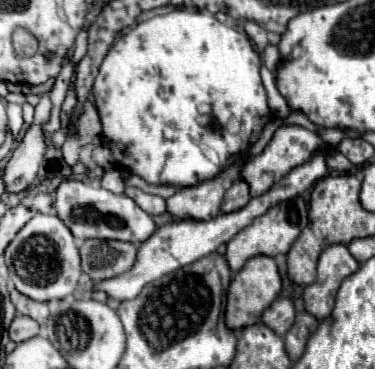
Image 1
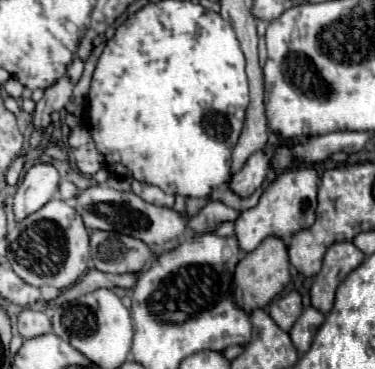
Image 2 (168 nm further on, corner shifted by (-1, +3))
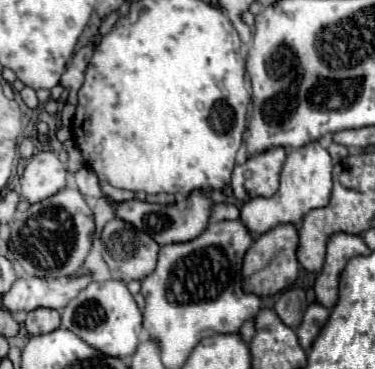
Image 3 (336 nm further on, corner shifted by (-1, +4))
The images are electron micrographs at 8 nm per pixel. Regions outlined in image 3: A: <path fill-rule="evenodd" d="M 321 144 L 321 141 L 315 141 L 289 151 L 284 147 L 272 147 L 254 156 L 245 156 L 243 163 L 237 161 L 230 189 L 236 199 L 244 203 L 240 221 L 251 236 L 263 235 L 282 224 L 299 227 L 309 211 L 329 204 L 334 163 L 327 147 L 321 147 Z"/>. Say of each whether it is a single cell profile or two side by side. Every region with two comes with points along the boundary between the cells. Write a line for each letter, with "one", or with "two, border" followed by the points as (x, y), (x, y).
A: two, border (287, 150), (280, 169), (278, 187), (274, 193), (270, 196), (254, 196), (244, 203)

